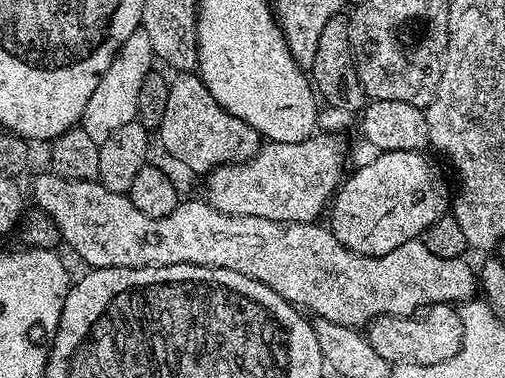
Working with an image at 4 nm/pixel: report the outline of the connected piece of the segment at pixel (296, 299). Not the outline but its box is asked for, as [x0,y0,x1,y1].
[32,174,472,329]

